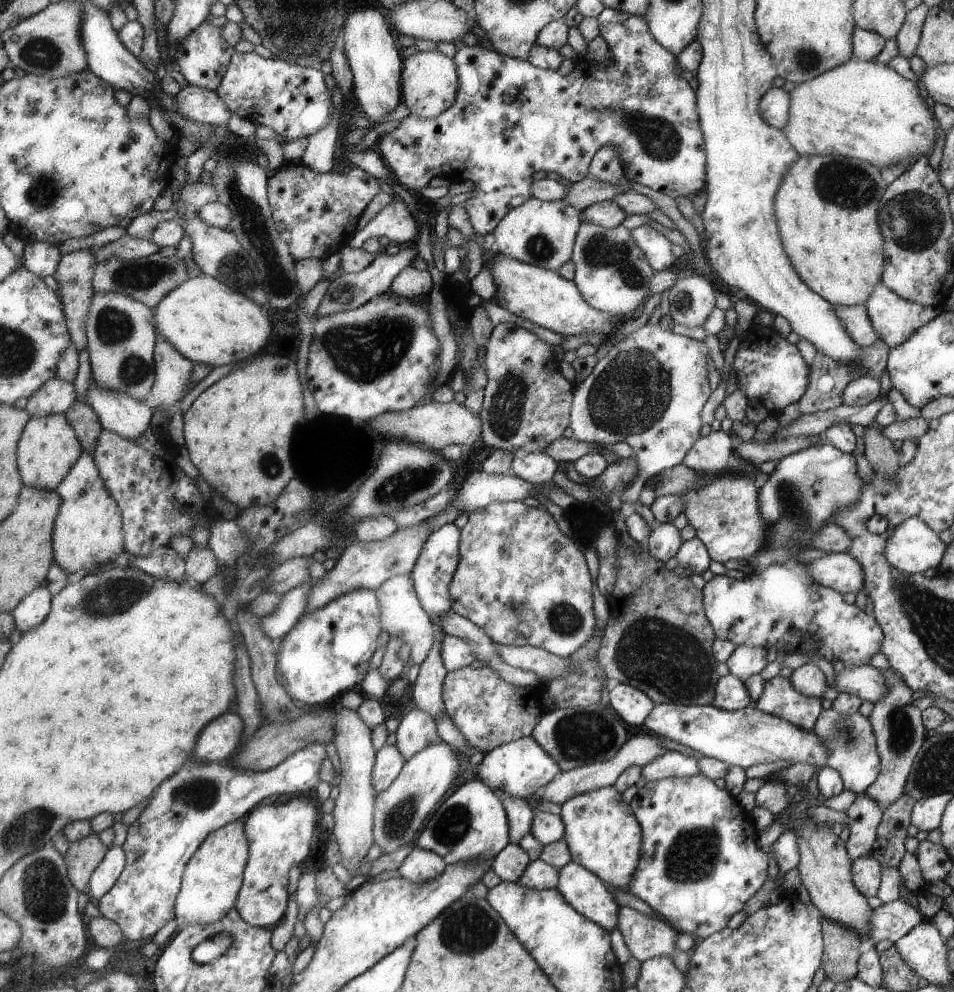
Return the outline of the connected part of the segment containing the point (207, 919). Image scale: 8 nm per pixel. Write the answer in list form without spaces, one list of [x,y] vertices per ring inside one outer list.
[[[240,818],[215,830],[191,858],[183,874],[183,888],[175,902],[178,931],[191,924],[211,925],[218,922],[238,904],[243,873],[246,872],[247,860],[251,856],[244,822],[245,818]]]

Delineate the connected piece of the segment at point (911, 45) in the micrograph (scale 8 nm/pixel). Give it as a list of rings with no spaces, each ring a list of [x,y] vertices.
[[[926,3],[920,4],[918,8],[908,11],[906,20],[896,36],[898,44],[898,55],[916,62],[916,48],[920,42],[924,18],[928,14],[929,6]]]

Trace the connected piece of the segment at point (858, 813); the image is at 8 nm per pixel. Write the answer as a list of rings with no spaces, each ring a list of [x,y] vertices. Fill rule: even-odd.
[[[863,792],[856,795],[856,799],[846,810],[846,814],[850,818],[848,824],[851,830],[846,843],[848,854],[851,854],[853,862],[855,858],[872,854],[883,812],[880,804]]]

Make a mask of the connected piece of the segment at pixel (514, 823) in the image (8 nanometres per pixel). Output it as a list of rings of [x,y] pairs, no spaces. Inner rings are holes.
[[[502,790],[495,791],[505,803],[507,814],[510,816],[511,843],[518,844],[520,840],[532,832],[535,811],[533,802],[521,798],[514,798]]]

